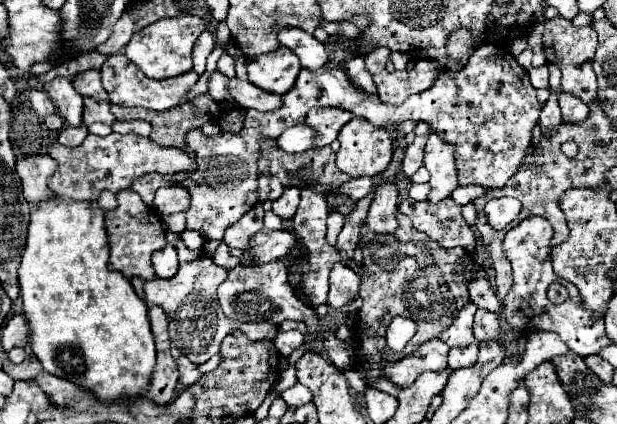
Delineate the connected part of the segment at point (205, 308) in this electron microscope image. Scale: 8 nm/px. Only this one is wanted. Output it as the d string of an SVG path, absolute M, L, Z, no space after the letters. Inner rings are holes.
M180 240L176 244L180 268L176 276L172 278L152 278L144 282L144 294L146 302L158 304L166 310L168 316L168 330L170 330L170 342L188 356L194 364L204 364L210 356L214 356L220 350L220 344L226 334L234 330L242 330L250 340L274 340L278 334L278 328L274 324L262 322L262 324L240 324L234 320L228 320L216 302L216 288L220 282L226 280L226 270L212 264L212 260L204 252L196 252L186 248L186 244Z

